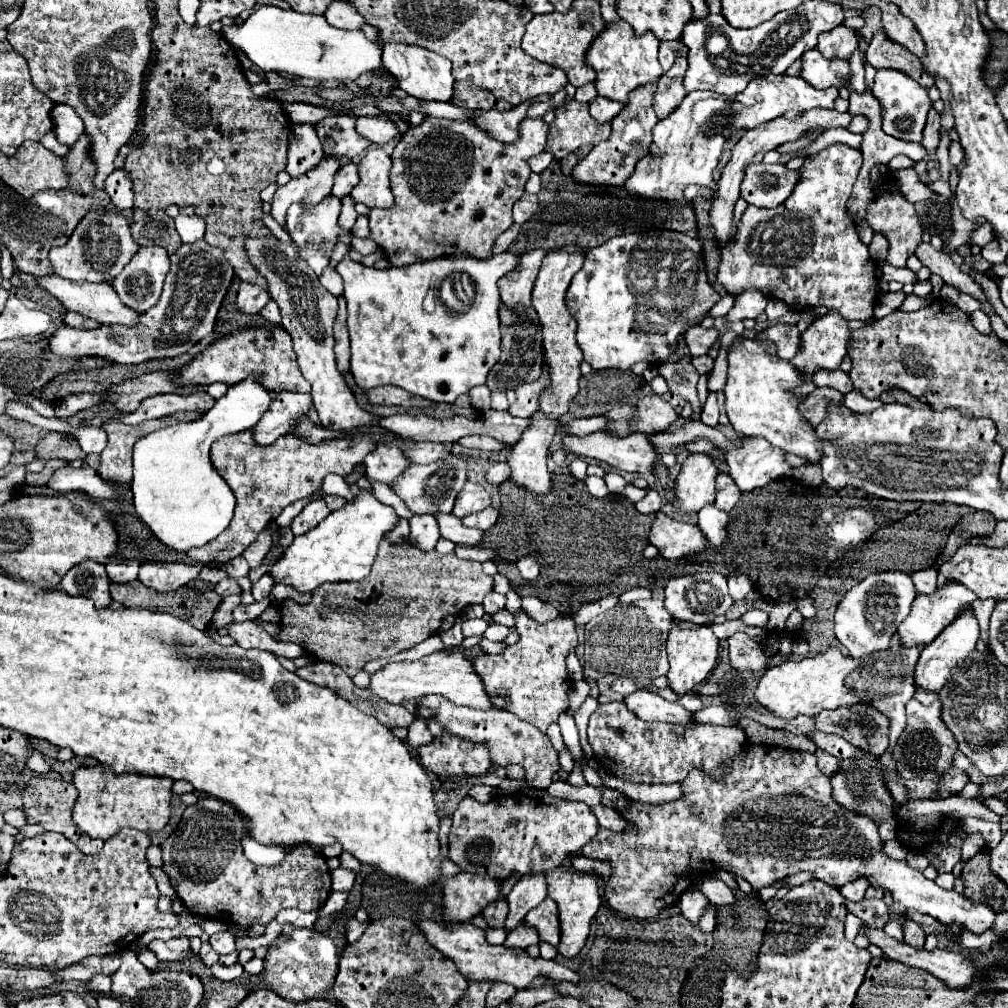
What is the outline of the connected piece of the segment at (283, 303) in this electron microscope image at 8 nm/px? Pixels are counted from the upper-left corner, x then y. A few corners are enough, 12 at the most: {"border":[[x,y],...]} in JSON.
{"border":[[245,239],[321,425],[379,421],[335,367],[337,297],[291,243]]}

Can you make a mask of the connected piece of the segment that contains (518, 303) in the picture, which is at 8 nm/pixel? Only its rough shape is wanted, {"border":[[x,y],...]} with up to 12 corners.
{"border":[[547,251],[521,257],[499,281],[507,309],[531,307],[531,289]]}

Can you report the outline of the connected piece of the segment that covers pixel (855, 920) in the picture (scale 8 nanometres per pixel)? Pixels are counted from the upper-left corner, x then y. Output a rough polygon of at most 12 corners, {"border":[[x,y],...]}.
{"border":[[852,913],[845,918],[845,937],[853,942],[861,922]]}

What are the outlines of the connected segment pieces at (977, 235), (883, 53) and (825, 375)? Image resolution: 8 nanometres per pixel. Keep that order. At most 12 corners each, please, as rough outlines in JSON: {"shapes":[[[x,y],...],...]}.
{"shapes":[[[981,225],[973,233],[973,245],[985,247],[993,241],[991,225]],[[873,35],[865,61],[879,69],[903,71],[931,89],[935,81],[923,71],[919,57]],[[817,371],[817,387],[833,387],[843,395],[853,389],[843,371]]]}

